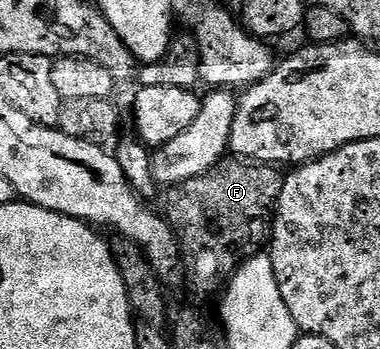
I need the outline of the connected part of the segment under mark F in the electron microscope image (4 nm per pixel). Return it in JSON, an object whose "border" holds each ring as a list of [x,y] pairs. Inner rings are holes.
{"border":[[[231,158],[213,166],[207,173],[166,189],[165,217],[178,240],[182,263],[187,263],[191,292],[199,300],[207,300],[226,285],[238,268],[268,247],[275,204],[283,189],[284,173],[278,167]]]}

